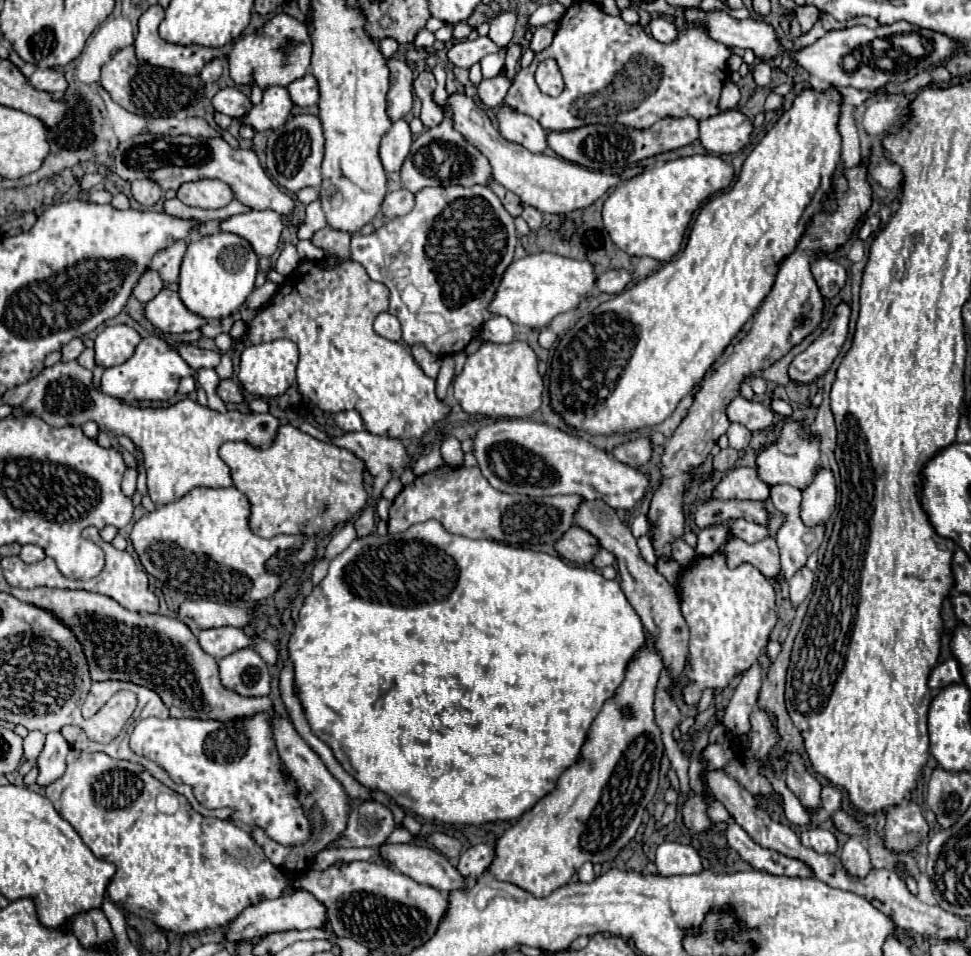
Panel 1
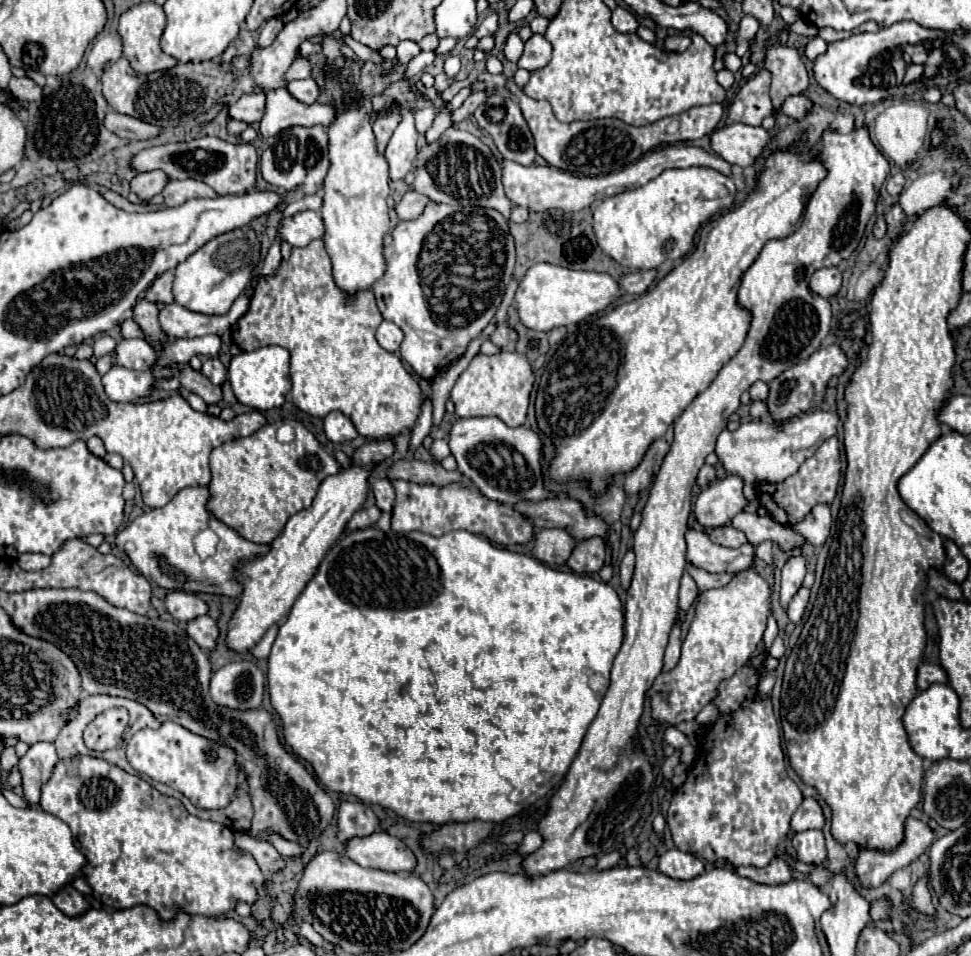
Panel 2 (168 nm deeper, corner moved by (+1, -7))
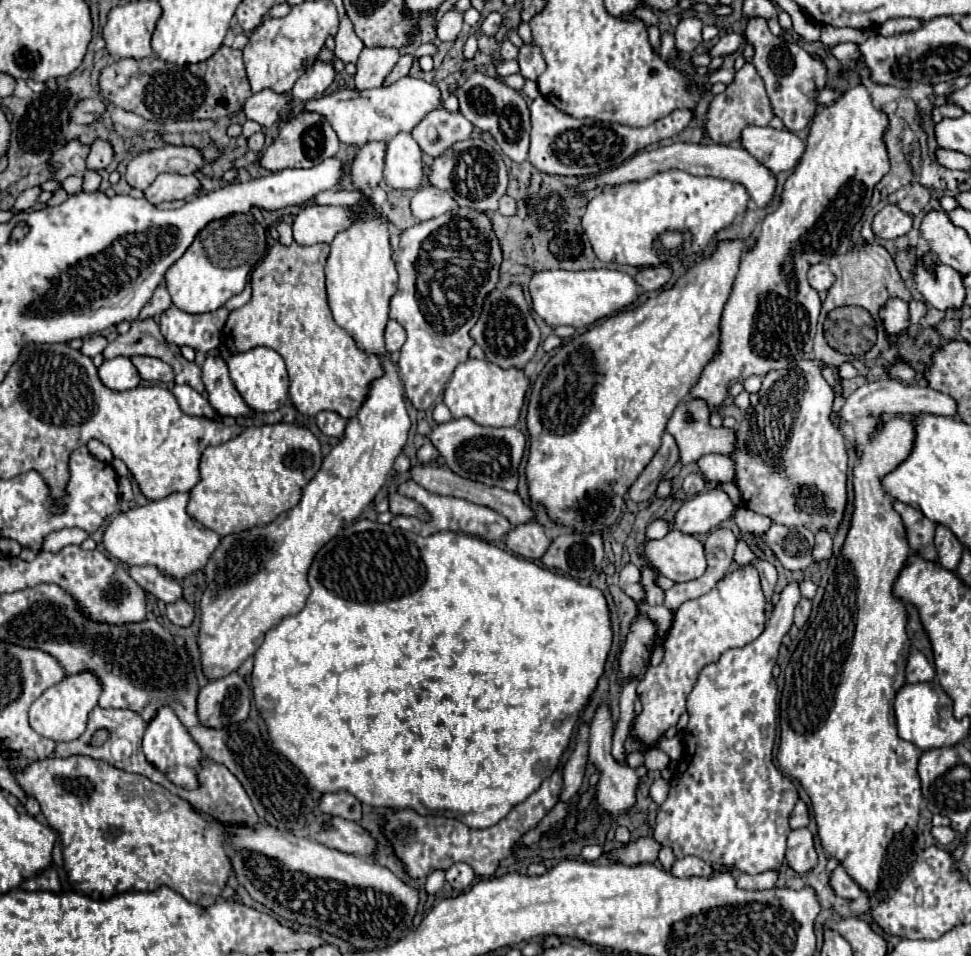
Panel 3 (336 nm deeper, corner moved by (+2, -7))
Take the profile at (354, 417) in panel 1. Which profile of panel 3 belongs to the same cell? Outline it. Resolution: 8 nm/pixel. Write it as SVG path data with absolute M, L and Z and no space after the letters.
M320 412L316 416L318 428L326 434L326 436L334 436L334 438L342 438L344 430L346 430L346 420L336 414L336 412Z

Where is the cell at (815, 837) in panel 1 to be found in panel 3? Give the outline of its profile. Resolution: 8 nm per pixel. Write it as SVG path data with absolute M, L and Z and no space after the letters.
M808 828L792 830L788 836L788 850L786 860L790 868L798 874L806 874L818 864L818 854L814 848L814 836Z

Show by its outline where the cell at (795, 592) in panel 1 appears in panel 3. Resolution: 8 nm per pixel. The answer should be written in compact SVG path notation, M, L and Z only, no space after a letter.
M800 598L796 612L794 612L794 626L802 629L808 622L812 611L812 603L808 598Z

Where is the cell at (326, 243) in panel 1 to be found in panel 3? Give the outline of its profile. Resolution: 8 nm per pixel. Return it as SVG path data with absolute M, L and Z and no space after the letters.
M296 242L290 246L274 244L268 256L256 270L252 272L252 298L242 308L230 312L230 334L236 352L246 352L258 346L274 348L286 362L288 376L290 376L290 400L298 412L306 416L316 416L322 410L338 412L342 418L352 418L366 402L370 386L374 380L384 376L382 360L376 354L366 354L358 348L356 340L340 328L326 300L326 286L324 286L324 264L328 258L328 244L316 246L298 246Z

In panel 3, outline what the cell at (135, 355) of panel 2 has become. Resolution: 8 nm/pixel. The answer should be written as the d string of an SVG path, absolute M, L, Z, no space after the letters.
M132 356L130 358L136 366L136 370L140 372L142 380L148 380L148 382L174 382L174 374L172 374L172 368L158 360L158 358L152 358L152 356Z

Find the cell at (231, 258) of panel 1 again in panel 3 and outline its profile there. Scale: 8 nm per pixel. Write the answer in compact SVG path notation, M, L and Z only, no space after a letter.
M234 214L216 222L210 222L186 250L186 254L174 262L166 272L166 286L172 296L172 304L190 314L214 312L226 304L228 298L242 292L256 262L262 260L266 248L266 232L254 220L252 214Z

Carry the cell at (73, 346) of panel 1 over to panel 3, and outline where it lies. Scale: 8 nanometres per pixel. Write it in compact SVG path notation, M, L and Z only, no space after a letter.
M90 336L90 338L86 338L84 340L84 346L80 348L80 352L84 354L84 356L90 356L90 358L94 358L96 354L100 354L102 350L104 350L104 346L106 346L108 342L106 342L106 338L104 336Z

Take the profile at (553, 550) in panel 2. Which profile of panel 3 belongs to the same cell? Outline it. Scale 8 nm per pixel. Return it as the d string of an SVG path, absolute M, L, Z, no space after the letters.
M530 522L524 526L516 526L508 536L506 536L506 544L508 548L532 562L540 562L542 556L546 554L546 550L550 548L552 540L546 536L546 528Z

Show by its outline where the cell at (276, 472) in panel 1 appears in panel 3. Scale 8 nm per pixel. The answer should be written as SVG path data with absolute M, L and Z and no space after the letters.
M288 422L246 428L238 438L204 450L200 460L200 482L190 490L188 514L220 536L244 532L254 526L266 526L300 502L302 488L316 476L322 460L320 442L308 428Z

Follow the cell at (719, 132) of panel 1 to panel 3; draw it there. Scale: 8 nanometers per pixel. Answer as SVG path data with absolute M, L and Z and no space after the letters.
M746 126L738 142L772 174L794 170L804 154L804 144L796 134L790 130L774 130L770 126Z

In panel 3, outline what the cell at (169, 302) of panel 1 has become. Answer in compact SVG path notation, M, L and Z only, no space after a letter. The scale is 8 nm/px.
M170 306L160 316L162 336L176 346L190 346L196 352L210 352L220 346L220 334L228 320L230 310L220 308L206 314L188 314L176 306Z

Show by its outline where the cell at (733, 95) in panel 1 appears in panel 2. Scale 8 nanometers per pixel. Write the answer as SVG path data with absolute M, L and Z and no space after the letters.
M527 96L519 98L519 106L535 138L537 154L545 158L549 166L555 166L559 170L565 170L577 176L599 176L599 174L621 170L623 166L635 162L637 158L641 158L645 152L649 152L651 148L659 144L699 140L705 134L711 134L723 116L721 104L707 104L707 106L689 108L683 114L679 114L679 118L667 116L667 118L661 118L659 122L637 128L617 118L599 118L599 120L563 124L555 118L549 102L533 100Z

